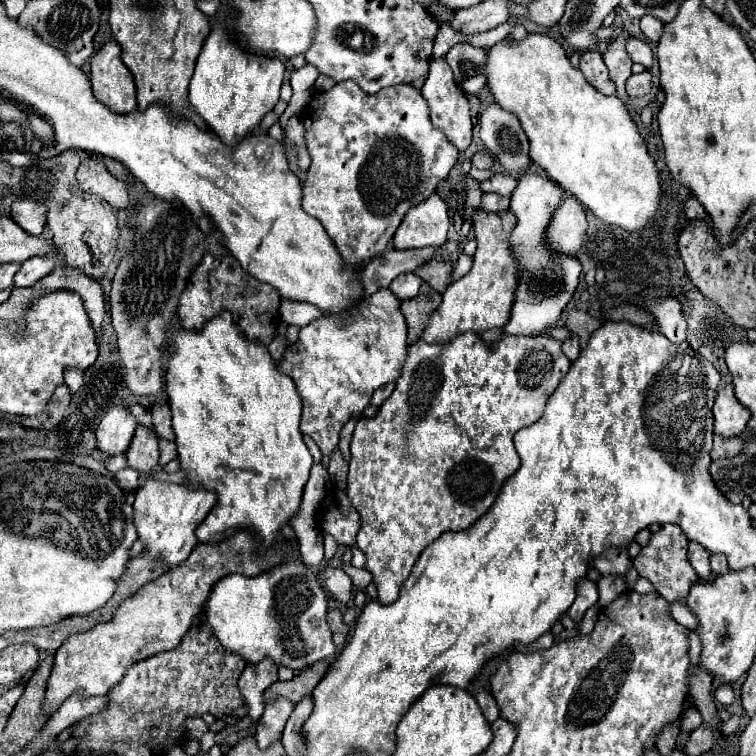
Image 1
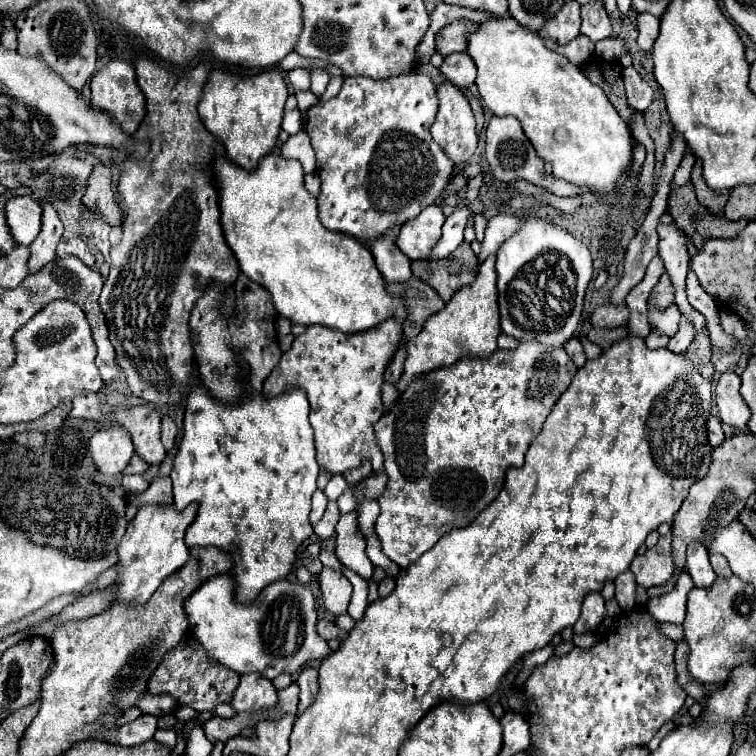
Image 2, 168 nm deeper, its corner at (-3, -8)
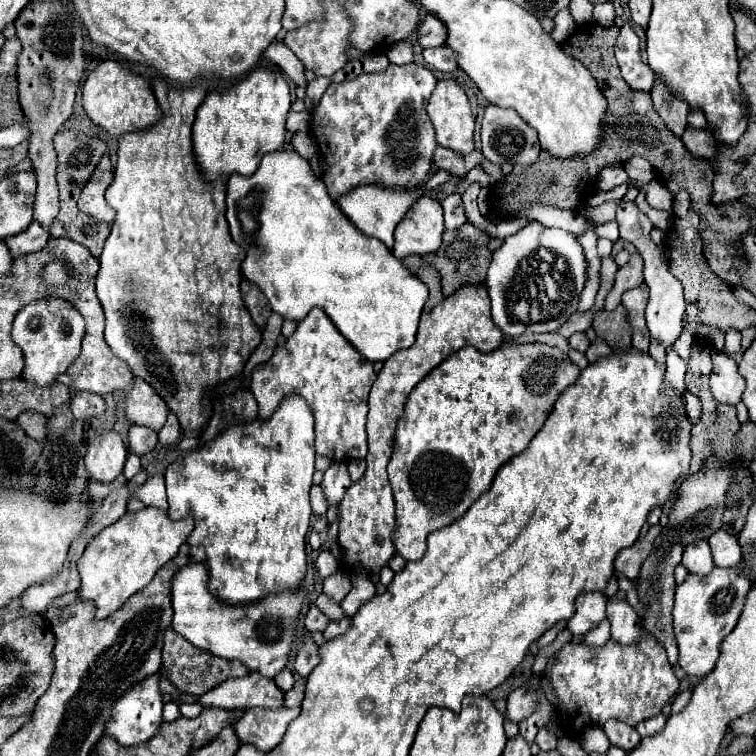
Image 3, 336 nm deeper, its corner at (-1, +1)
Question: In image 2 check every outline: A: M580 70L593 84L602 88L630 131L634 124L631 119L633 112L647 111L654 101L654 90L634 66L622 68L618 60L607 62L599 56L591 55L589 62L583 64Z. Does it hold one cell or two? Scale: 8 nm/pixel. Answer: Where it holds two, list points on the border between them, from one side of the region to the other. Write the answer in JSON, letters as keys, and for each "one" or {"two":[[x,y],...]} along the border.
{"A":{"two":[[622,68],[621,77],[625,96],[627,102],[635,109]]}}

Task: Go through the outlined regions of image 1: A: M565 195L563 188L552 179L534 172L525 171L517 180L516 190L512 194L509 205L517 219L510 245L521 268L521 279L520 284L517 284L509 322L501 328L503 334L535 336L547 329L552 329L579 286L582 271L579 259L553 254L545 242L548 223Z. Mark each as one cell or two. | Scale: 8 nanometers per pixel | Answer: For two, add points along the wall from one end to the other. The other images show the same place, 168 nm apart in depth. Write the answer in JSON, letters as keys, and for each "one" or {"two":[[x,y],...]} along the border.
{"A":"one"}

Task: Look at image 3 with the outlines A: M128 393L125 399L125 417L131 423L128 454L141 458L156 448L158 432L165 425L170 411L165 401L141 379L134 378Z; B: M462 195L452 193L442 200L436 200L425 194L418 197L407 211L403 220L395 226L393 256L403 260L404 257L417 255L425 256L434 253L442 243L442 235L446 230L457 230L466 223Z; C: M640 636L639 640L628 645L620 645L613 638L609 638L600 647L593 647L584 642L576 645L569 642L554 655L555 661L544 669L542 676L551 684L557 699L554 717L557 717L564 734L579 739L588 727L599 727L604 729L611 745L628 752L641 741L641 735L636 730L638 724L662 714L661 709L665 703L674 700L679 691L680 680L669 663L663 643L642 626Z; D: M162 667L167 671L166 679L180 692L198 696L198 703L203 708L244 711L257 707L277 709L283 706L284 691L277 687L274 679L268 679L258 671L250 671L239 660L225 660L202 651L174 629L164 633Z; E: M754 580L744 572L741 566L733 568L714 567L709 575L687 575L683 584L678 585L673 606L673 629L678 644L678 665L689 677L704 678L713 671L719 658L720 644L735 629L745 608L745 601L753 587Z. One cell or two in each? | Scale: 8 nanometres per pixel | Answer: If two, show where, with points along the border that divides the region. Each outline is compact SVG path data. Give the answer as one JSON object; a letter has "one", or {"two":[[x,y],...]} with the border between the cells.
{"A":{"two":[[131,426],[142,425],[157,433]]},"B":{"two":[[441,200],[443,226],[446,229]]},"C":{"two":[[604,728],[611,719],[625,722],[635,728]]},"D":{"two":[[249,669],[243,675],[228,678],[211,690],[198,696]]},"E":"one"}

